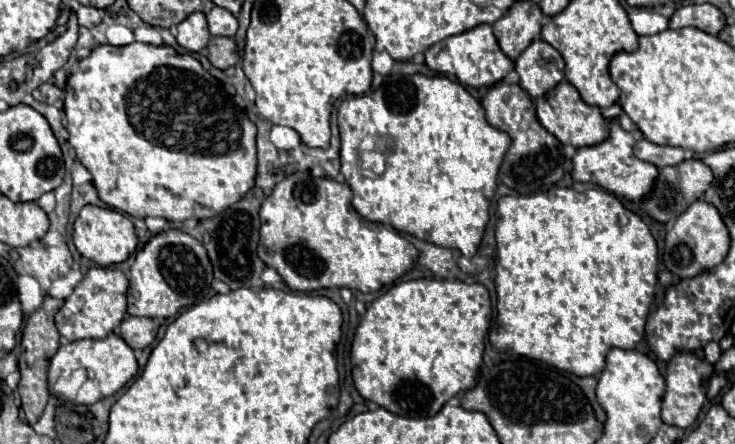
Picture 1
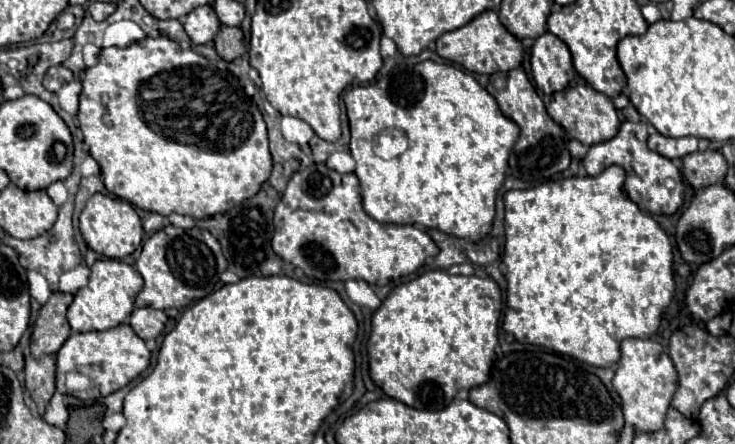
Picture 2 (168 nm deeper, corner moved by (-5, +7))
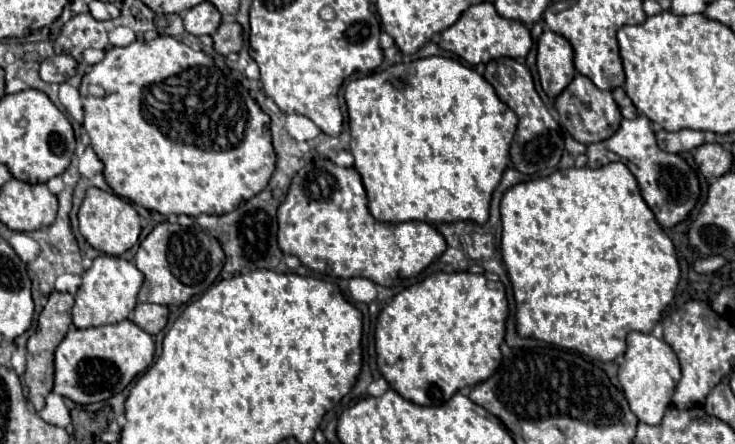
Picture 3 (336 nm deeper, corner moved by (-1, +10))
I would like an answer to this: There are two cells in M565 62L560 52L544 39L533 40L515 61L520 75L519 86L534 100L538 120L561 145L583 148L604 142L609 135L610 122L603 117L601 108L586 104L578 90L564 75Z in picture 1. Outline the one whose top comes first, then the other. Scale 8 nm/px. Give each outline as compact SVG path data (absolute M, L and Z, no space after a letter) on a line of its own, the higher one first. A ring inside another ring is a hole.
M544 39L533 40L532 44L525 48L520 57L515 61L515 70L520 75L519 86L535 100L544 96L546 92L552 91L558 83L565 79L564 75L565 62L560 52L553 48L552 45L544 41Z
M562 79L552 91L546 92L541 98L534 100L538 120L550 134L553 134L561 145L572 145L583 148L604 142L609 135L610 122L603 117L601 108L586 104L578 90L568 79Z

